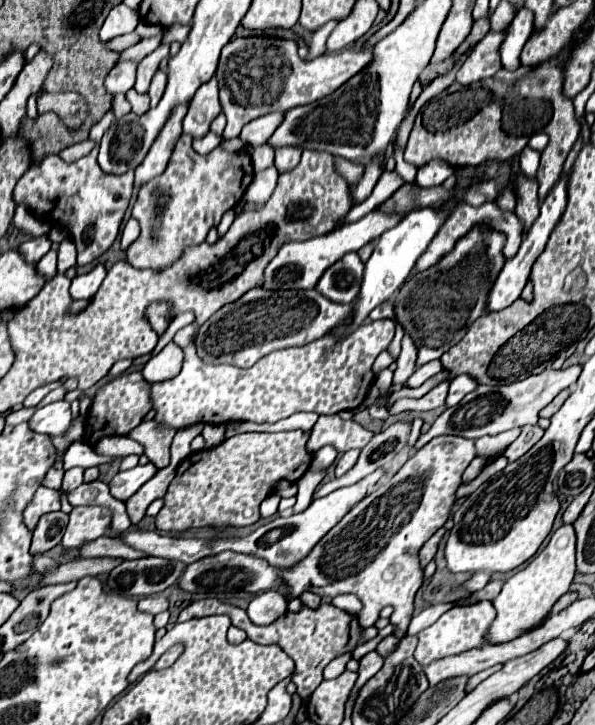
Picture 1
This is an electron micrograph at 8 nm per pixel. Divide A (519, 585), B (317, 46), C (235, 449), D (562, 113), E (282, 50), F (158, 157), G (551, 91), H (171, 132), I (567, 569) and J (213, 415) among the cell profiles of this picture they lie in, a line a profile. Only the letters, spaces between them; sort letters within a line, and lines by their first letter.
A I
B
C
D G
E
F H
J

